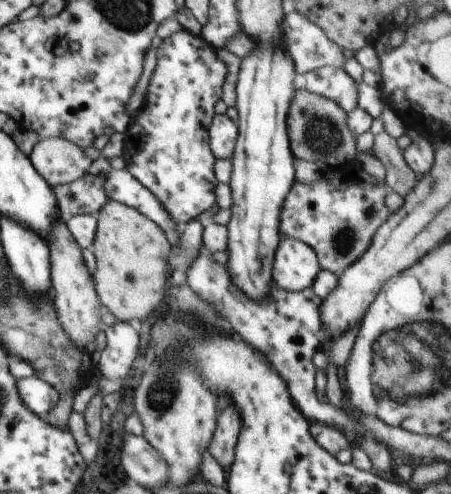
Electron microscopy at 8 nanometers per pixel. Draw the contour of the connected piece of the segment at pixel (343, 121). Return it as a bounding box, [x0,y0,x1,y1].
[288,89,357,168]

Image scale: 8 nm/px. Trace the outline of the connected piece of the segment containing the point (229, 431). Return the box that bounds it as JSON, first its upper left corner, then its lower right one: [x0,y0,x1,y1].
[208,404,242,471]

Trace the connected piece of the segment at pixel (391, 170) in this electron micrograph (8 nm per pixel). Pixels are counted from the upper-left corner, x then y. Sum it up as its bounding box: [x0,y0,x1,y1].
[371,131,419,197]

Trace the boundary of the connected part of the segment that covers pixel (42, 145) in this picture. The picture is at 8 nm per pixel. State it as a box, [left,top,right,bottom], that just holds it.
[30,138,100,186]

